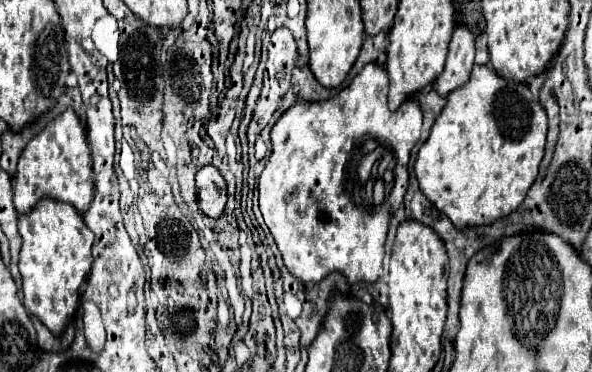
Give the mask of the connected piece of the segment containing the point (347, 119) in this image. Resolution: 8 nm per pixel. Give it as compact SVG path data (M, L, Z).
M367 64L367 68L363 68L351 80L351 84L347 88L343 88L337 96L333 96L329 100L321 100L319 104L307 104L307 100L297 100L289 110L283 112L283 116L277 120L277 124L271 130L271 154L269 154L267 166L263 168L263 172L259 176L259 208L261 208L261 214L265 218L265 224L271 232L271 236L275 238L275 244L283 256L287 270L301 282L317 284L333 270L343 272L349 282L377 282L383 272L385 236L387 236L389 218L399 208L403 194L407 190L407 180L409 180L407 164L409 164L411 150L417 144L419 134L421 134L421 108L419 108L419 104L415 100L405 100L399 110L391 112L387 106L387 90L389 90L387 70L379 64Z

